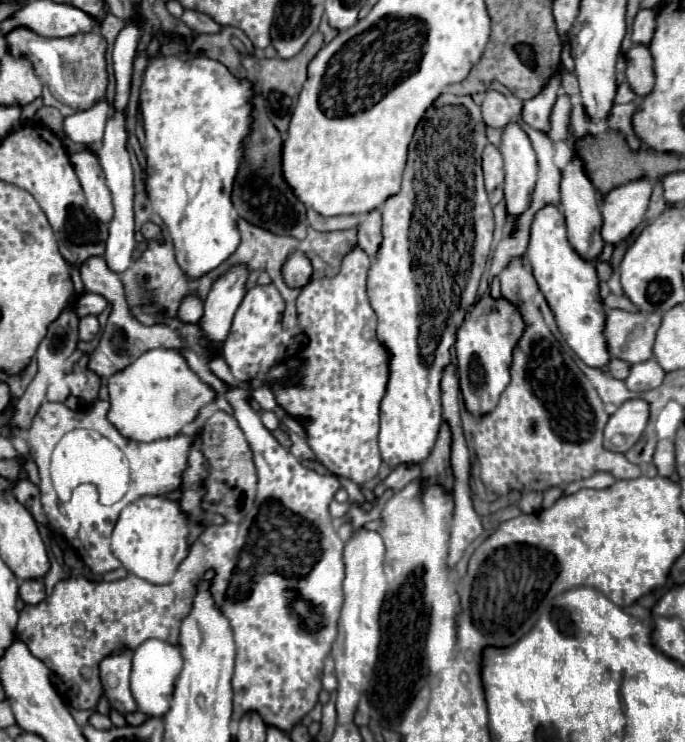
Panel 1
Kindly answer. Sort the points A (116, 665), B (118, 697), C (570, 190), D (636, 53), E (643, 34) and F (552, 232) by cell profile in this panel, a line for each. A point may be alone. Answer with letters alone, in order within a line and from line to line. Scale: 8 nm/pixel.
A B
C
D
E
F

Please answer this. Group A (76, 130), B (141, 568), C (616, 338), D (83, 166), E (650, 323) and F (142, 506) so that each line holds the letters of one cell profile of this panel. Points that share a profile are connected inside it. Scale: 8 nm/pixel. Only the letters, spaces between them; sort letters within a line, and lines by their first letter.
A
B F
C E
D

